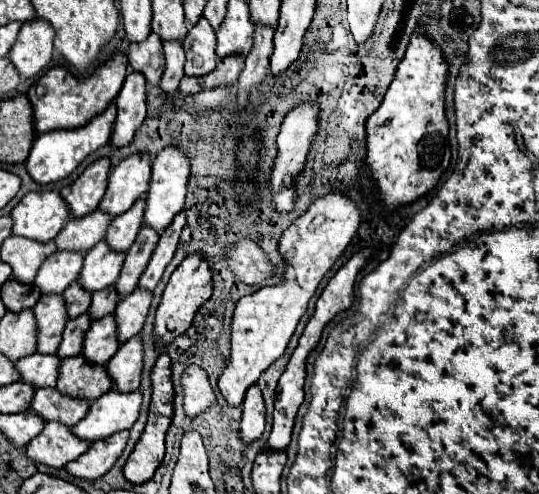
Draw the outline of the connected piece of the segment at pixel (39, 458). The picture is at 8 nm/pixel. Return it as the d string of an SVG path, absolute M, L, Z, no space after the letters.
M50 421L44 425L42 433L28 443L26 455L36 463L60 469L66 463L78 459L88 447L90 443L78 441L78 437L74 437L70 427Z

